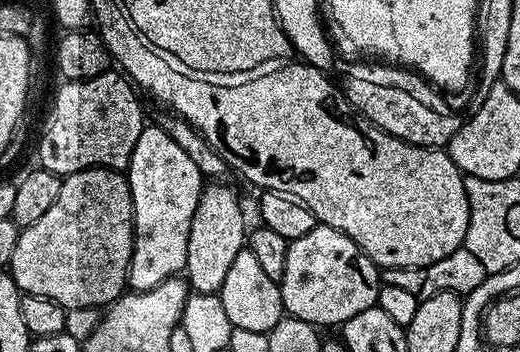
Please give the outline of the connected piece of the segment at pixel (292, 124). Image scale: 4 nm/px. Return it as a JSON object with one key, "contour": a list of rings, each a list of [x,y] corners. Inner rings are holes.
{"contour":[[[110,37],[104,41],[104,44],[109,50],[111,59],[115,63],[116,60],[120,63],[119,67],[122,69],[123,75],[127,76],[129,81],[137,89],[147,93],[156,104],[168,107],[168,110],[179,116],[181,120],[193,124],[204,135],[210,147],[225,160],[233,173],[241,172],[250,183],[257,184],[260,190],[287,193],[289,196],[295,198],[316,216],[319,223],[330,226],[339,232],[345,232],[381,269],[428,268],[432,263],[446,258],[447,255],[459,250],[463,245],[466,238],[466,230],[468,229],[468,219],[470,218],[468,195],[466,194],[466,186],[464,185],[465,175],[460,171],[460,167],[449,158],[447,151],[439,148],[419,148],[410,142],[402,142],[398,138],[386,134],[381,128],[374,126],[364,116],[357,114],[354,106],[350,106],[350,102],[344,96],[343,91],[337,85],[335,88],[324,77],[327,75],[321,69],[315,68],[313,64],[288,62],[277,69],[276,72],[267,72],[264,80],[258,81],[254,86],[222,88],[220,94],[214,92],[210,98],[202,98],[202,100],[194,102],[194,100],[182,100],[178,94],[162,94],[156,86],[148,84],[148,80],[142,80],[140,76],[136,76],[132,72],[132,60],[134,54],[138,54],[138,52],[132,50],[132,40],[115,40],[115,38]]]}

